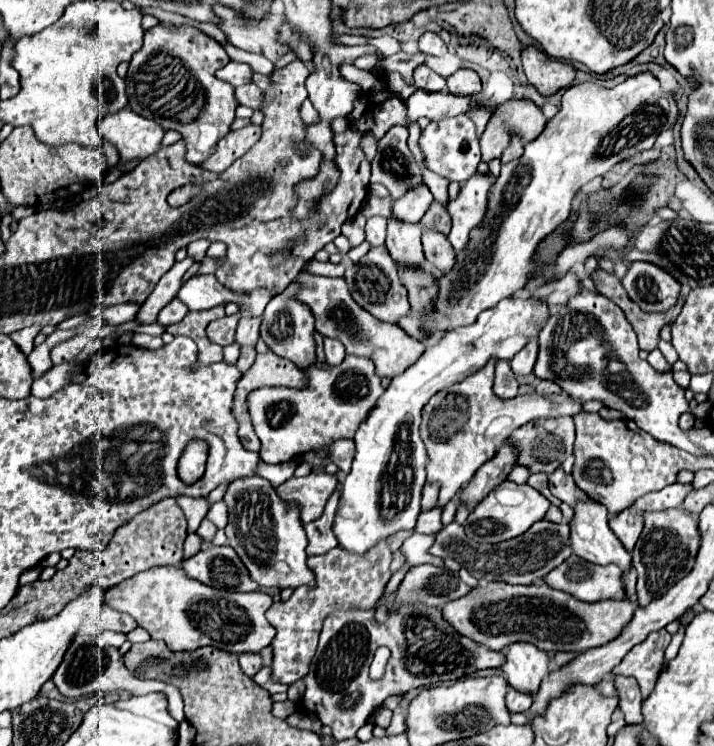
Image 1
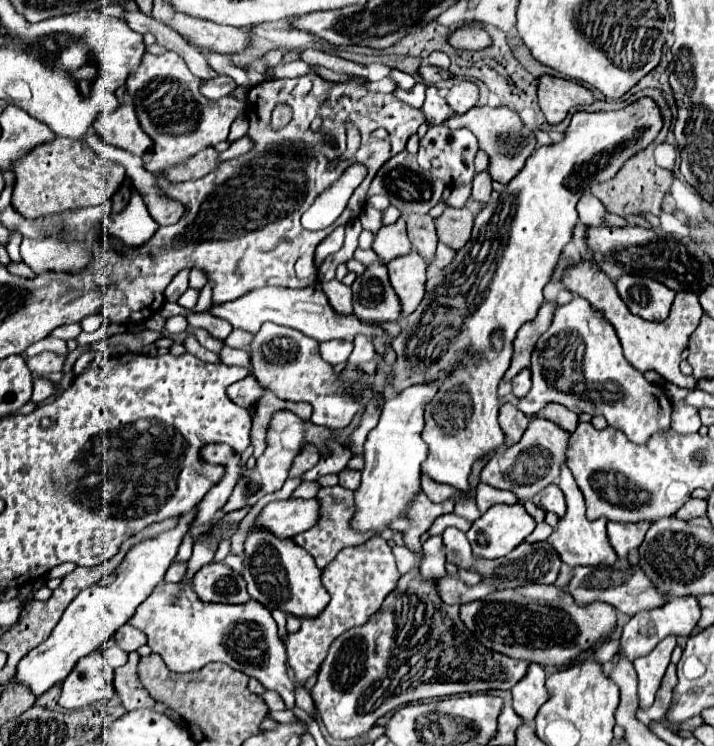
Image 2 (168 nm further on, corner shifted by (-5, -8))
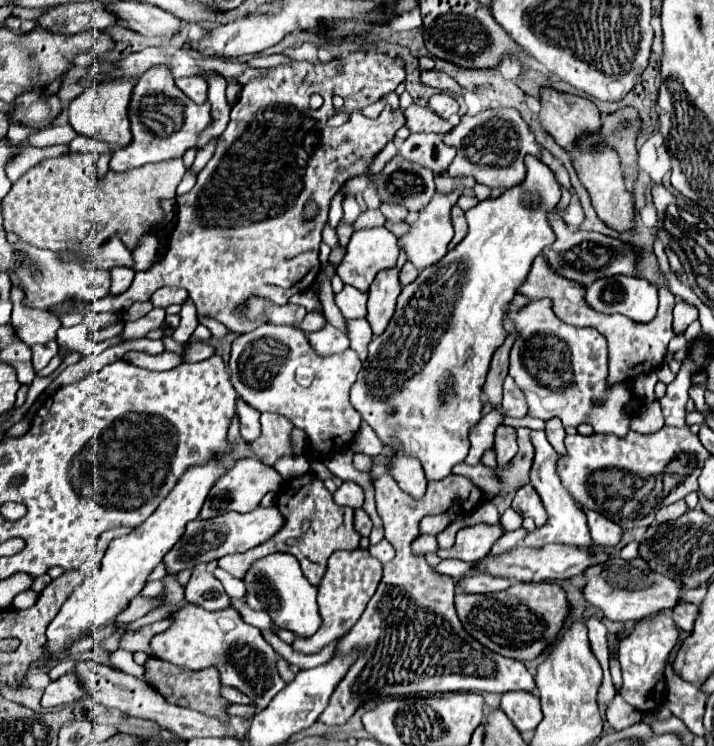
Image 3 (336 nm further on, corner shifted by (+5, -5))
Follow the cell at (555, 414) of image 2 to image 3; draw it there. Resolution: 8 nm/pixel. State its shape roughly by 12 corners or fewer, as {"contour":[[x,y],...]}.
{"contour":[[558,418],[546,424],[548,442],[560,456],[564,448],[566,432]]}

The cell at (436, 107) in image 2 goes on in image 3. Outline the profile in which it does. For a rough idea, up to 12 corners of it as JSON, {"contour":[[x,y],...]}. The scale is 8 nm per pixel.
{"contour":[[422,106],[404,110],[410,132],[448,134],[454,126]]}

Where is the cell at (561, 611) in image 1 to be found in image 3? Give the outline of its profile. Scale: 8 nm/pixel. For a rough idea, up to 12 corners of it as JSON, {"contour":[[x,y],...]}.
{"contour":[[558,584],[456,594],[466,632],[534,660],[570,612]]}

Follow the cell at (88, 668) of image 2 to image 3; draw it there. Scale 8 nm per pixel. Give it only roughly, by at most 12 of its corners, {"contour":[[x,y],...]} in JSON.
{"contour":[[72,672],[50,682],[42,696],[44,708],[70,704],[84,696]]}

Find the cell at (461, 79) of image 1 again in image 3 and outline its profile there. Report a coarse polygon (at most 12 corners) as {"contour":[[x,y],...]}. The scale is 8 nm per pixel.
{"contour":[[438,92],[428,108],[448,120],[458,112],[458,102],[450,94]]}

